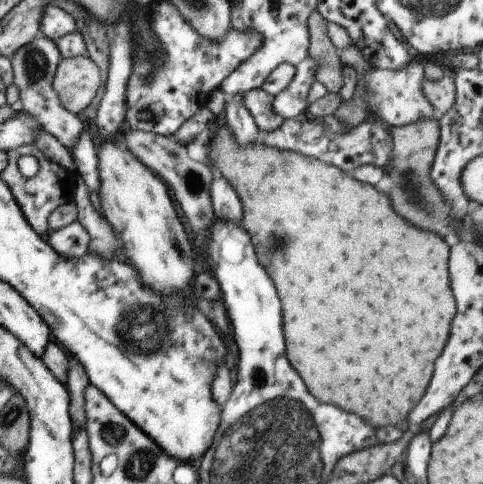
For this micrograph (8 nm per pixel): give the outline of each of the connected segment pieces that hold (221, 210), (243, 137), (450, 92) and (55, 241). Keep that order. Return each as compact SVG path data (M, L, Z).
M213 176L209 194L213 196L213 212L215 212L217 220L240 224L242 215L240 200L237 200L237 194L221 176Z
M243 93L233 94L226 99L223 124L233 132L233 140L239 146L245 146L245 144L260 140L260 134L253 117L241 102L241 96L243 96Z
M450 73L444 74L437 80L427 80L422 77L421 94L426 97L435 110L437 117L445 114L455 102L455 81Z
M77 221L53 230L48 240L53 248L57 248L57 252L61 252L61 256L83 256L89 244L87 232Z

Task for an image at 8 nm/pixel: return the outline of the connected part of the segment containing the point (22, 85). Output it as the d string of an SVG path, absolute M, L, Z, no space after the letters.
M38 30L36 38L24 47L20 47L9 59L12 66L12 81L17 86L18 110L33 116L33 120L41 126L42 130L51 134L68 153L71 153L77 140L84 134L84 129L79 119L61 105L60 98L52 88L56 68L59 66L59 52L55 44L47 40Z

